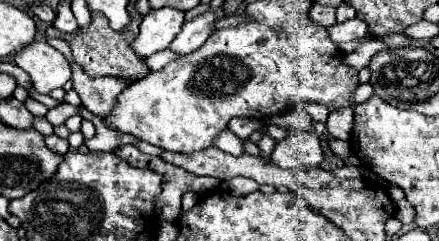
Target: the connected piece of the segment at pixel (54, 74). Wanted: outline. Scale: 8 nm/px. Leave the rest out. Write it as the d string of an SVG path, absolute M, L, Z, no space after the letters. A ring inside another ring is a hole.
M32 42L16 54L16 64L30 74L36 92L50 94L72 80L68 60L48 42Z

